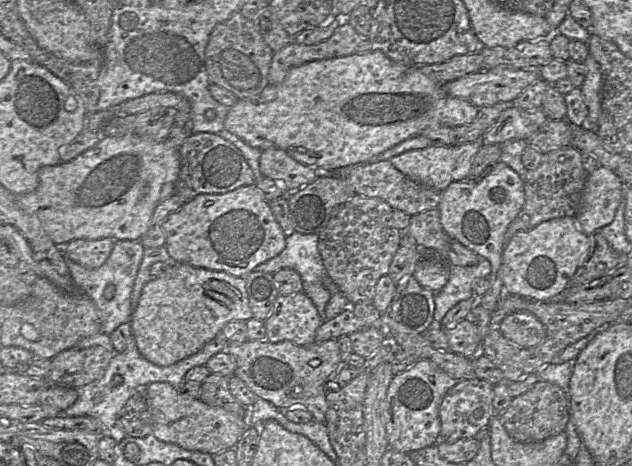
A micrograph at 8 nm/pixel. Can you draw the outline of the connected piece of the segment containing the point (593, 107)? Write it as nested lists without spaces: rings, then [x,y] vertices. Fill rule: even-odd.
[[[588,54],[584,64],[587,69],[587,74],[580,88],[588,109],[588,115],[587,122],[583,126],[596,132],[601,113],[603,77],[598,62],[591,55]]]

